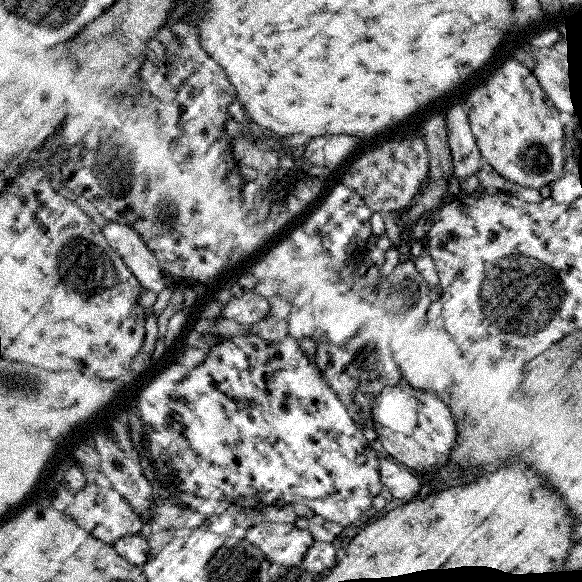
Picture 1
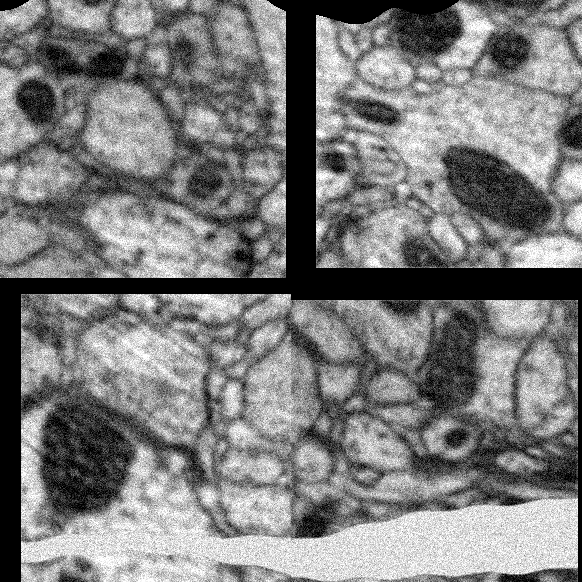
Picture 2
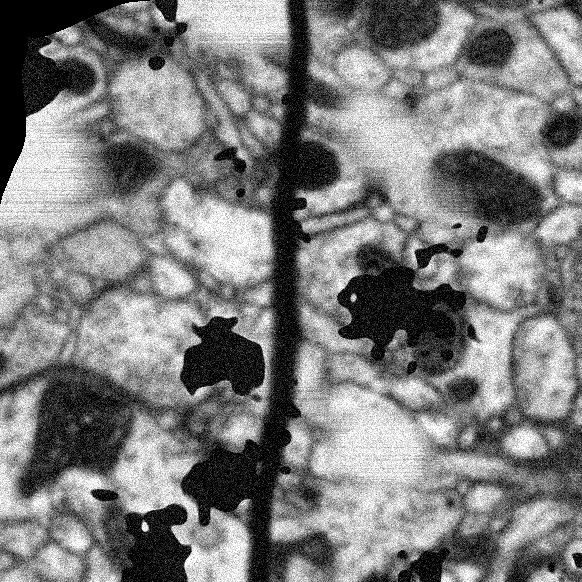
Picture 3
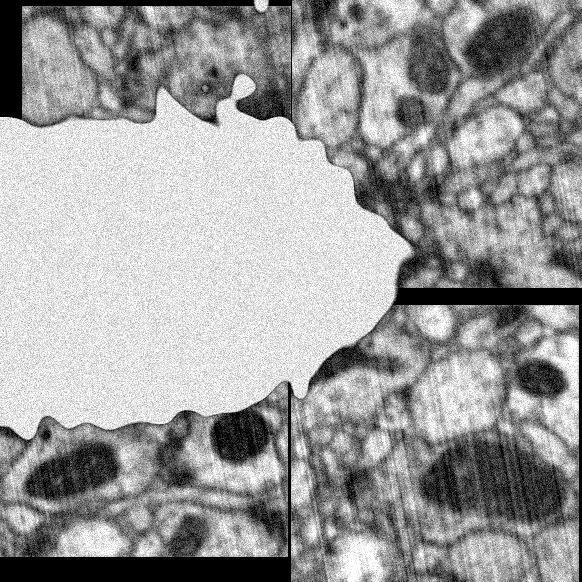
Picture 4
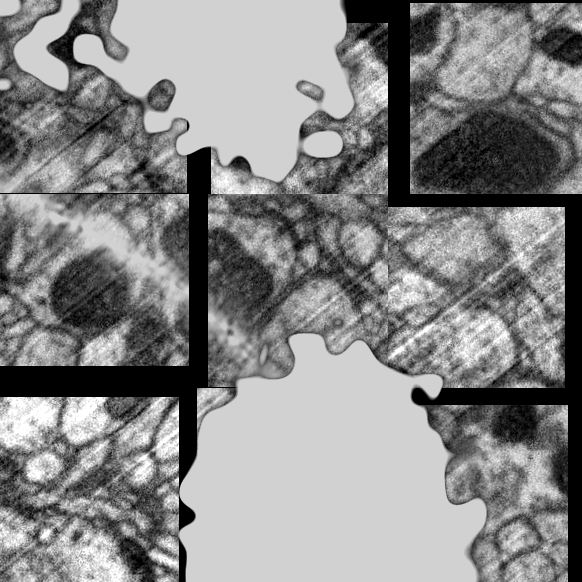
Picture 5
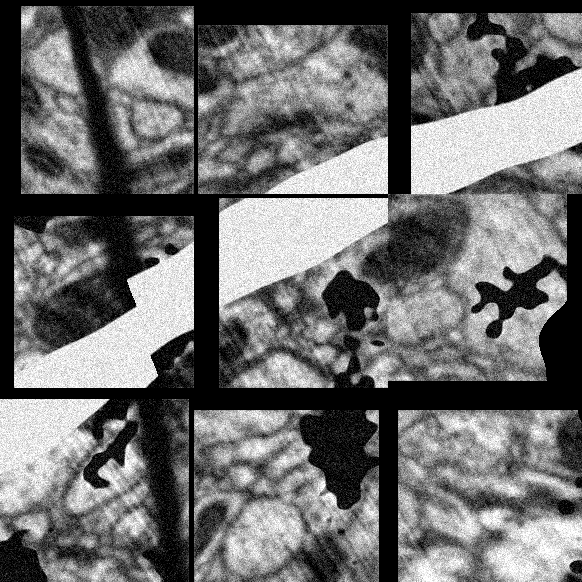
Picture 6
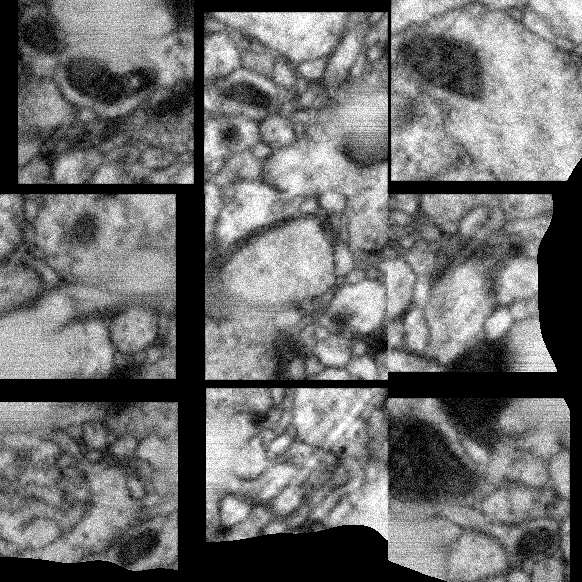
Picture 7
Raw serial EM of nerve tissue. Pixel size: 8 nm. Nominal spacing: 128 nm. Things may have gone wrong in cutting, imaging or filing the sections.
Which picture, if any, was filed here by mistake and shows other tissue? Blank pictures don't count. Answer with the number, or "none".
1

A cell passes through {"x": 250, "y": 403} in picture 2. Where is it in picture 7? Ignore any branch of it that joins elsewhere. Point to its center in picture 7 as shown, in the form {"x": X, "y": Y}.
{"x": 293, "y": 262}

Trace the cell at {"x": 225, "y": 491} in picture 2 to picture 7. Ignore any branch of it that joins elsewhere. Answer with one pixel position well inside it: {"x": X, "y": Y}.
{"x": 332, "y": 404}

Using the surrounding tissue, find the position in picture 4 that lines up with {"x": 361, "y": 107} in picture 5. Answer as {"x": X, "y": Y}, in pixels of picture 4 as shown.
{"x": 355, "y": 418}

